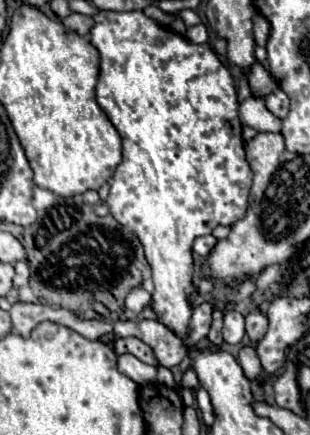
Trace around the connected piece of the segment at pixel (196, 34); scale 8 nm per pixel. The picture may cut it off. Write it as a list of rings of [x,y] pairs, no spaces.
[[[200,22],[200,24],[196,24],[196,26],[192,26],[192,28],[186,30],[186,38],[192,40],[192,42],[196,42],[196,44],[204,44],[204,42],[208,40],[208,30],[206,30],[206,26]]]

